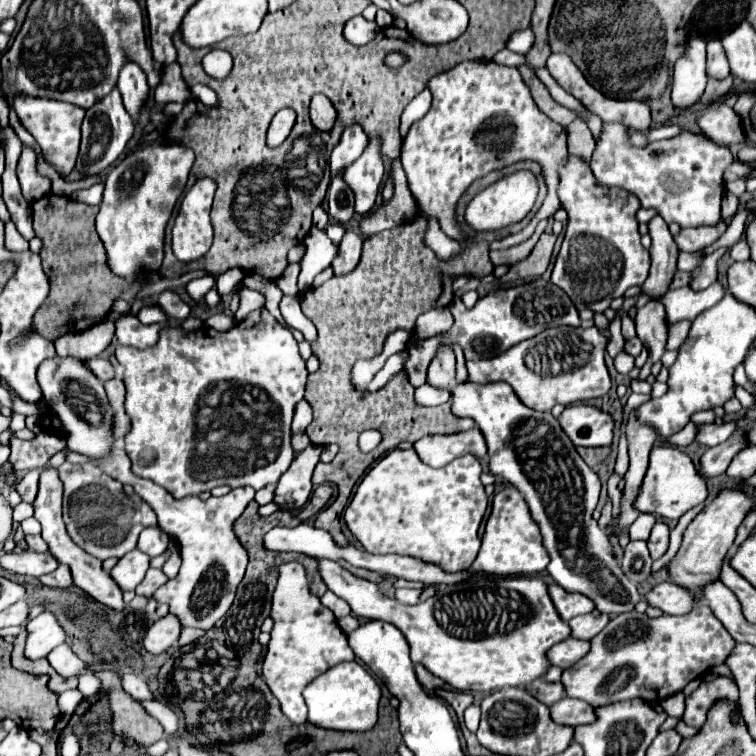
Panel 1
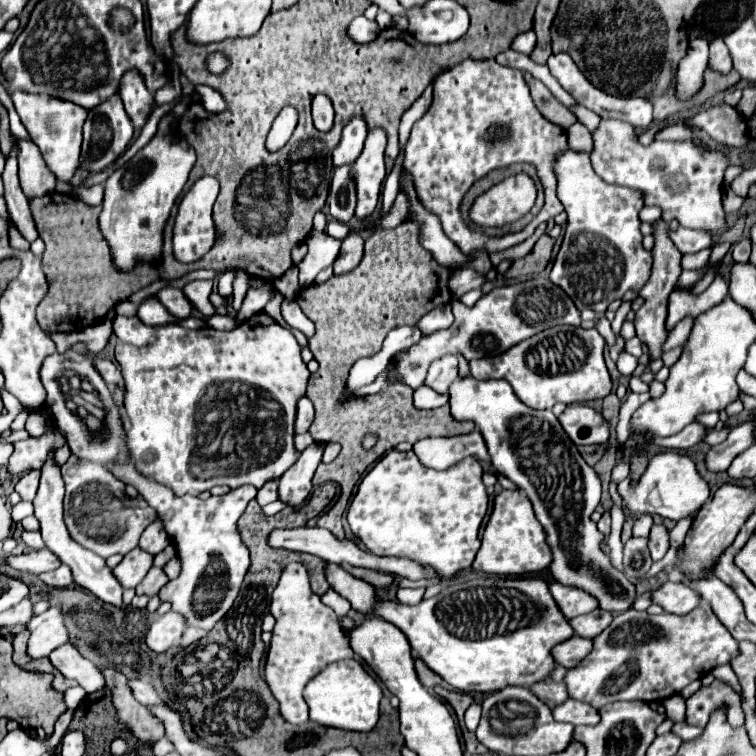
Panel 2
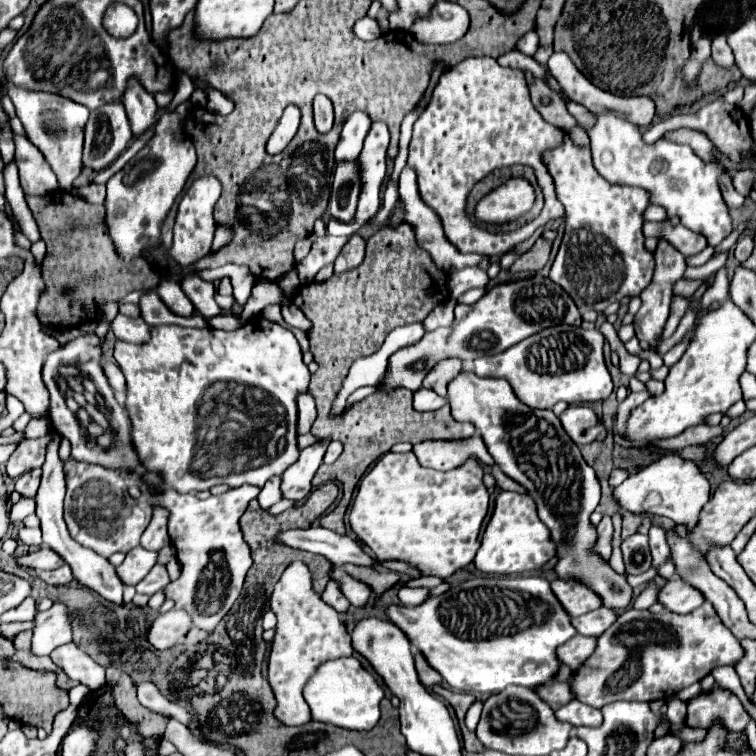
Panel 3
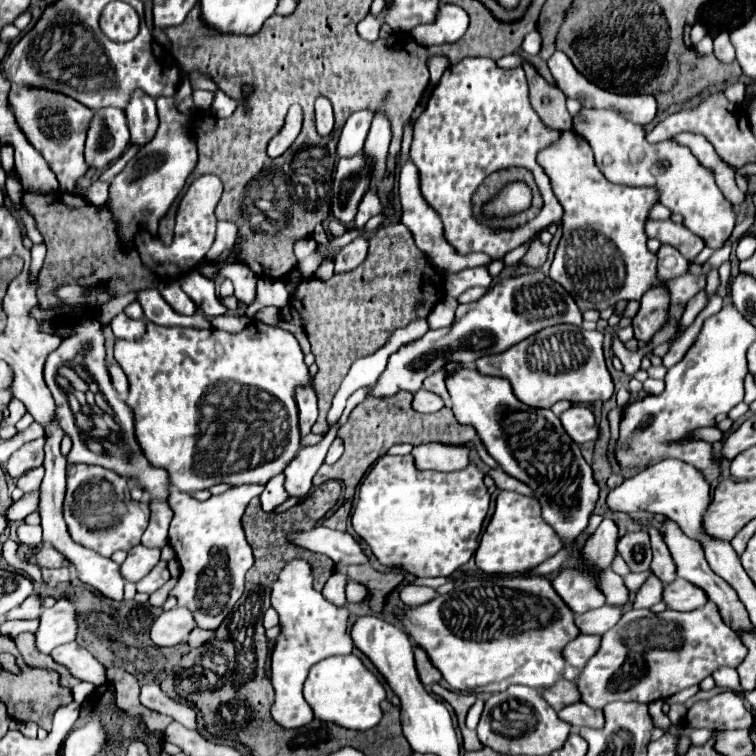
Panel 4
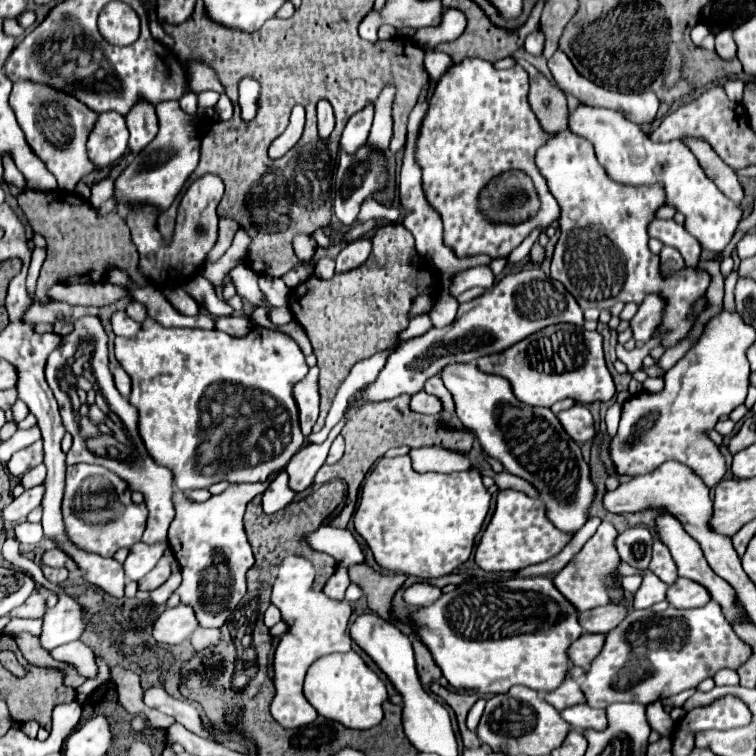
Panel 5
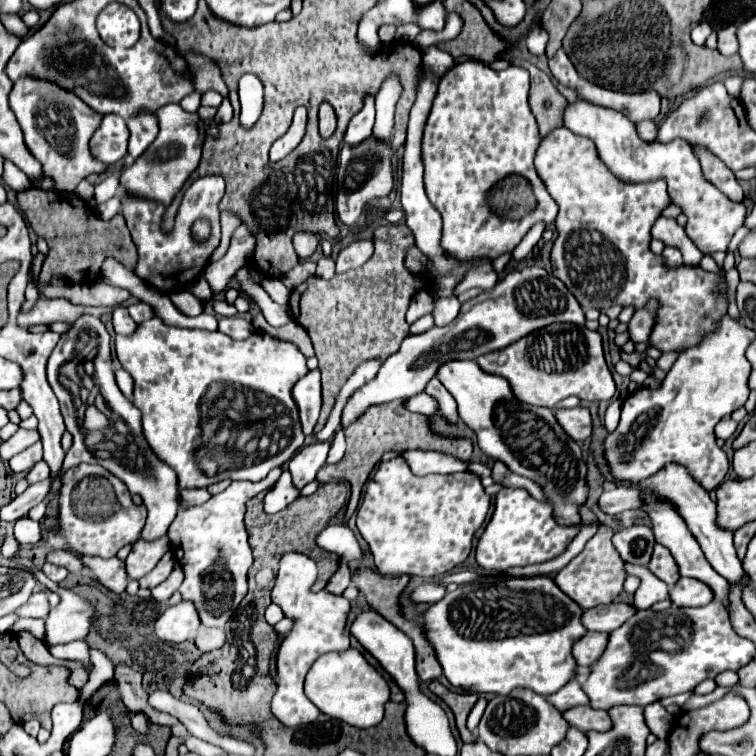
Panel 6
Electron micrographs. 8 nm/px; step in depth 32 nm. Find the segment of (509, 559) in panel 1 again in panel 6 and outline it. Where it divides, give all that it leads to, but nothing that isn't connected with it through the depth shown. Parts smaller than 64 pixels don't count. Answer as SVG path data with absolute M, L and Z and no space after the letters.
M502 488L496 494L496 510L476 546L476 562L484 570L508 570L546 562L564 552L578 528L564 528L552 520L548 504L534 500L526 490Z

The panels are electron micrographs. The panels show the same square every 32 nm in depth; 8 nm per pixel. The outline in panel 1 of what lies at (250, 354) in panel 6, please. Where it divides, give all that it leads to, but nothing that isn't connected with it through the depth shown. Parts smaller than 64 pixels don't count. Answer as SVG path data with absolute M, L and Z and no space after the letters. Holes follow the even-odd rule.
M266 308L250 312L228 332L218 332L208 326L186 332L168 326L162 330L156 346L148 350L118 346L116 358L124 368L126 412L132 418L132 430L124 438L124 448L132 460L132 472L136 476L156 482L180 500L186 496L198 496L222 484L228 484L230 488L252 486L254 490L262 490L268 484L276 484L288 470L296 456L290 446L290 420L294 406L304 396L308 374L290 328L284 328ZM200 392L204 394L200 396ZM192 412L196 412L196 416L192 416ZM232 428L240 428L240 448L238 434ZM188 430L204 430L208 434L196 434L188 440Z

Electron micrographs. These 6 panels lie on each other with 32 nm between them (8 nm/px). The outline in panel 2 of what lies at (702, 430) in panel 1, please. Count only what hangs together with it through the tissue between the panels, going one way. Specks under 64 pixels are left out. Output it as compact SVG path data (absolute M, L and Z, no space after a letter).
M724 426L724 428L720 428L720 430L708 428L708 430L706 430L706 436L704 436L704 442L706 442L708 446L716 446L716 444L720 444L720 442L724 442L724 440L728 438L728 432L730 432L730 430L732 430L730 426Z

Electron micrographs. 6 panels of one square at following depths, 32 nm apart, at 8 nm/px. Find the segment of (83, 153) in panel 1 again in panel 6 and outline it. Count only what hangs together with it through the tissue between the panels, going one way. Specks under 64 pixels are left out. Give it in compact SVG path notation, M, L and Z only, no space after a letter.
M118 114L102 116L100 128L90 138L90 152L96 160L110 166L126 156L128 128Z

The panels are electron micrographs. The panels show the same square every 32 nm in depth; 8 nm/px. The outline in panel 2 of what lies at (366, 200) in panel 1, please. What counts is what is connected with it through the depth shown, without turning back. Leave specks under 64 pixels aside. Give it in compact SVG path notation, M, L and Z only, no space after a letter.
M380 128L372 130L366 138L360 158L350 166L350 180L356 186L356 198L358 198L356 216L360 220L370 218L378 204L378 194L386 178L384 146L386 146L384 130Z

